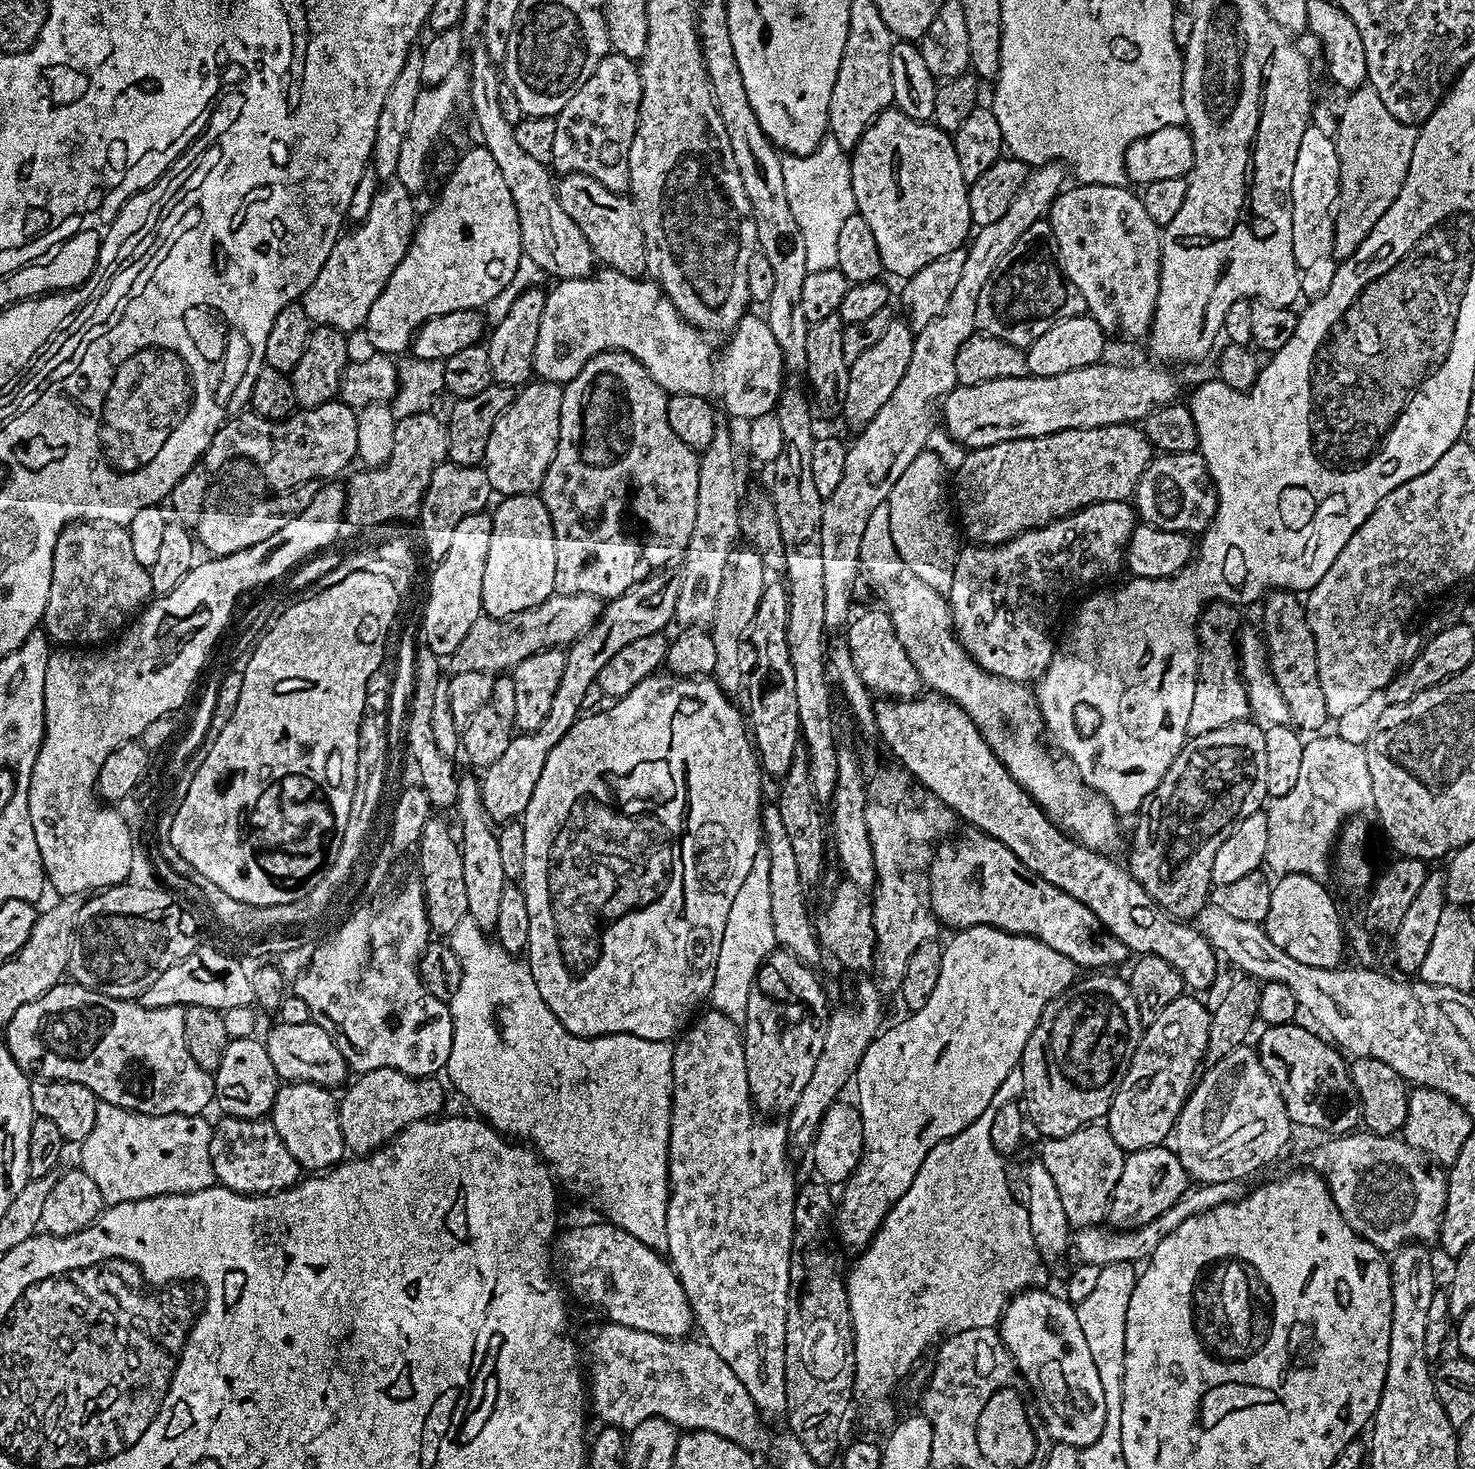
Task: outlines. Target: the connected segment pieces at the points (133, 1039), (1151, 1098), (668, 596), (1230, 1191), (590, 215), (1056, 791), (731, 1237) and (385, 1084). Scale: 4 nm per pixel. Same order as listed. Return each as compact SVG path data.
M75 982L55 984L42 998L14 1010L2 1040L14 1062L25 1072L42 1080L69 1080L86 1086L97 1101L141 1112L144 1116L182 1114L198 1116L214 1100L213 1073L204 1072L190 1058L184 1045L182 1018L184 1008L143 1008L139 1002L103 996Z
M1185 994L1174 998L1170 1006L1154 1018L1139 1033L1134 1047L1126 1061L1126 1067L1123 1069L1120 1077L1120 1085L1110 1102L1110 1110L1106 1117L1106 1127L1118 1142L1118 1146L1124 1153L1137 1152L1143 1148L1155 1148L1163 1145L1164 1140L1173 1135L1176 1119L1180 1117L1180 1112L1184 1108L1184 1102L1188 1099L1188 1093L1194 1087L1194 1081L1197 1079L1198 1071L1196 1067L1201 1066L1205 1059L1205 1050L1207 1048L1207 1035L1210 1034L1210 1024L1213 1013L1209 1005L1206 1006L1200 1000L1195 1000L1195 995Z
M653 574L603 605L603 612L596 621L566 649L562 682L558 682L558 690L554 693L550 714L546 714L546 722L542 722L542 726L533 732L513 735L502 758L483 769L478 780L482 806L486 808L486 814L493 825L503 826L523 817L530 806L530 798L534 798L534 786L538 786L538 778L542 778L550 750L554 750L560 739L576 725L582 712L580 707L584 704L584 695L593 691L602 666L606 666L606 662L610 662L610 658L614 658L622 646L634 642L634 638L644 638L655 632L663 633L664 627L673 623L676 615L676 590L662 577L663 575Z
M1235 1180L1225 1184L1200 1184L1185 1192L1184 1197L1178 1203L1170 1206L1170 1210L1166 1210L1158 1218L1154 1218L1141 1228L1131 1230L1109 1230L1104 1226L1081 1228L1074 1236L1074 1256L1075 1252L1077 1256L1075 1259L1081 1264L1093 1264L1101 1269L1108 1264L1135 1265L1136 1260L1147 1261L1162 1237L1170 1234L1178 1226L1182 1226L1182 1222L1186 1222L1186 1218L1197 1216L1199 1212L1208 1212L1212 1208L1217 1208L1219 1204L1237 1199L1242 1192L1240 1187L1241 1185Z
M580 173L568 174L555 185L560 205L582 230L592 248L593 257L603 267L627 276L643 277L648 272L648 251L636 208L627 195L611 192L602 182Z
M921 583L914 587L893 598L890 617L894 634L916 668L921 685L943 699L951 700L968 715L993 755L1061 832L1081 847L1103 853L1108 836L1116 832L1117 813L1112 811L1107 800L1085 790L1077 779L1067 780L1060 776L1051 758L1036 745L1036 731L1041 731L1042 721L1033 689L982 671L972 663L952 631L952 612L948 609L946 596Z
M715 1010L701 1011L684 1029L672 1049L672 1125L668 1143L668 1209L666 1210L666 1249L667 1259L676 1270L682 1290L692 1307L692 1315L698 1328L704 1331L703 1339L722 1358L742 1382L756 1404L756 1409L765 1417L780 1416L787 1413L786 1378L784 1377L784 1343L786 1342L786 1310L788 1309L788 1275L792 1261L792 1215L796 1205L798 1180L788 1169L788 1130L783 1123L759 1124L757 1113L752 1107L752 1096L748 1093L746 1082L746 1058L744 1042L737 1025Z
M379 1068L378 1070L362 1072L355 1079L343 1089L343 1091L345 1090L344 1097L342 1095L339 1097L338 1122L342 1126L342 1138L344 1139L345 1149L357 1157L363 1158L383 1148L403 1128L410 1126L415 1120L436 1118L445 1111L445 1109L443 1110L444 1088L439 1084L439 1079L407 1076L393 1068Z

